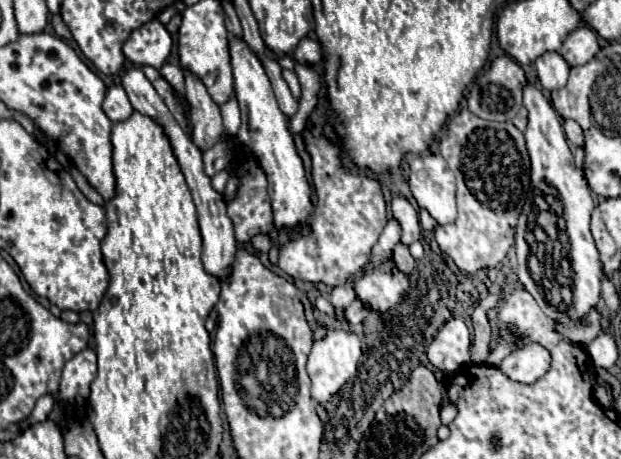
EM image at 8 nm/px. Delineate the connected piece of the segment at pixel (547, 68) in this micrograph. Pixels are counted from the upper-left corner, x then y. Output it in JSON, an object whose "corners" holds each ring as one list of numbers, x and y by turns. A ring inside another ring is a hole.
{"corners":[[555,51,541,55,535,61,537,67,537,77,541,81,541,87,545,91,557,91,565,87,567,77,569,77,569,65,563,61,563,57]]}

